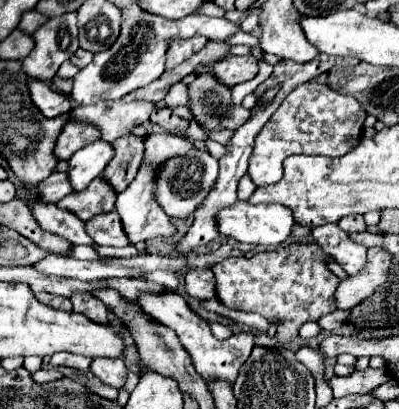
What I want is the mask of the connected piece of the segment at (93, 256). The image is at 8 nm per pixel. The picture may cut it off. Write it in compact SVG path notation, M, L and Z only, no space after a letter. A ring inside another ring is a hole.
M73 246L68 256L77 260L99 260L97 252L91 250L89 246Z

